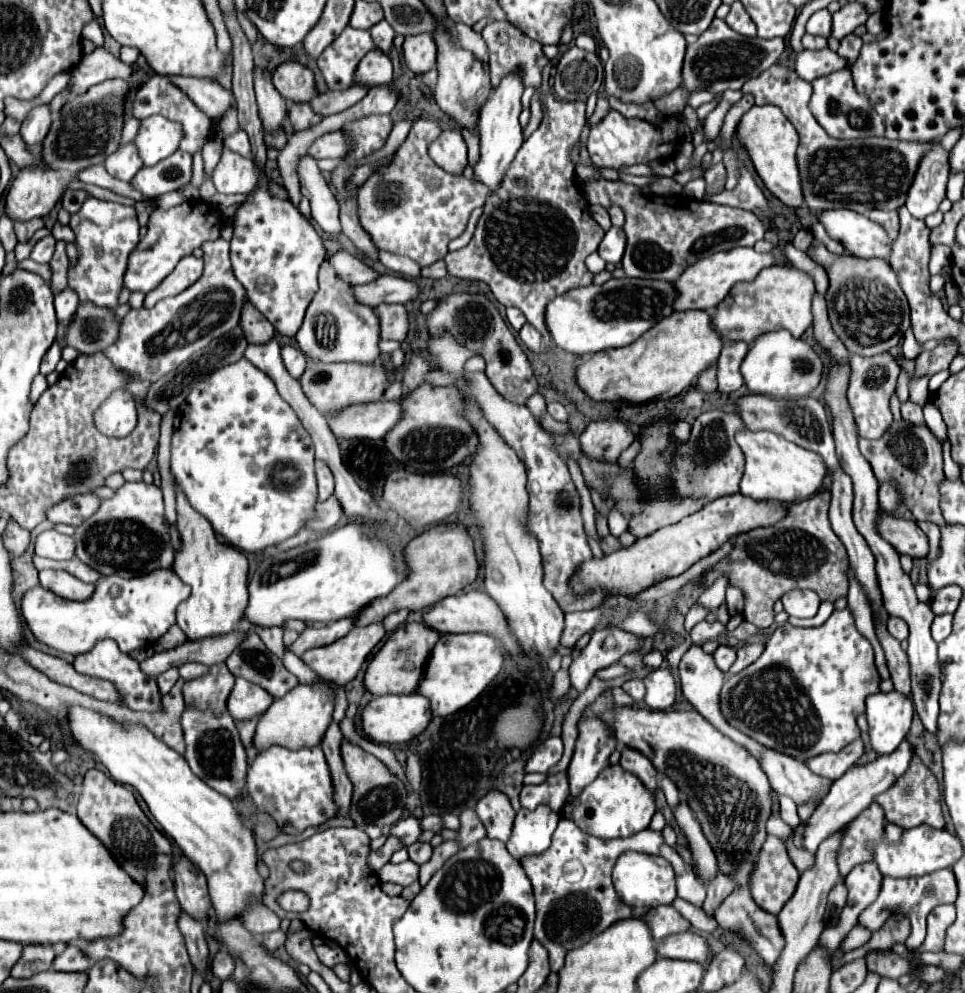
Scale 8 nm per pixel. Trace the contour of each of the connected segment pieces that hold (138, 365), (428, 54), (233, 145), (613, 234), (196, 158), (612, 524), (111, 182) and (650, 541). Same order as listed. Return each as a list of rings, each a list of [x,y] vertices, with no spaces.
[[[223,238],[205,242],[203,252],[203,276],[193,286],[177,296],[163,298],[153,308],[131,310],[123,318],[119,342],[105,350],[105,356],[109,356],[109,360],[119,370],[125,370],[127,374],[149,382],[157,382],[157,378],[163,378],[165,374],[175,370],[197,350],[205,348],[213,338],[219,338],[239,324],[247,294],[233,276],[229,242]]]
[[[423,34],[405,36],[405,42],[403,42],[403,64],[411,72],[425,74],[431,68],[435,68],[435,54],[437,54],[435,42],[423,42]]]
[[[237,130],[233,136],[225,136],[223,138],[223,144],[233,150],[233,152],[239,152],[241,156],[245,158],[253,158],[253,150],[251,150],[251,144],[249,144],[249,138],[245,134],[245,130]]]
[[[611,228],[603,242],[599,244],[599,256],[605,260],[605,262],[621,262],[621,256],[625,252],[625,232],[621,228]]]
[[[199,151],[193,155],[193,175],[192,183],[196,187],[200,187],[205,180],[205,171],[202,158],[202,151]]]
[[[609,510],[609,532],[613,536],[619,536],[627,530],[627,518],[619,510]]]
[[[101,164],[101,166],[91,166],[91,168],[87,168],[85,172],[79,174],[79,180],[85,182],[85,184],[97,184],[97,186],[101,186],[101,188],[113,190],[113,192],[117,192],[117,194],[121,194],[121,196],[129,196],[129,198],[133,198],[133,200],[143,200],[141,194],[137,194],[127,182],[121,182],[121,180],[113,178],[111,174],[107,174],[107,170],[103,168],[103,164]]]
[[[743,494],[721,496],[713,502],[707,502],[699,512],[683,518],[681,522],[661,528],[645,538],[639,538],[629,548],[617,550],[603,558],[591,558],[589,562],[583,562],[581,566],[577,566],[577,570],[571,576],[573,592],[583,594],[583,592],[587,592],[587,590],[591,592],[593,588],[599,586],[603,592],[609,592],[611,596],[631,598],[665,578],[683,574],[697,560],[709,556],[713,550],[723,546],[729,538],[733,538],[741,532],[747,532],[747,530],[777,524],[781,518],[787,516],[785,510],[787,510],[787,506],[781,502],[775,502],[775,500],[761,502],[761,500],[743,496]]]

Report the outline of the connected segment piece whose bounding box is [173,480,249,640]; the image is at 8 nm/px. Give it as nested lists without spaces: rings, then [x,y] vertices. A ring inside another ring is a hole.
[[[173,480],[177,500],[177,530],[181,536],[181,548],[175,552],[173,570],[191,588],[191,596],[177,608],[177,624],[189,640],[207,638],[213,634],[227,634],[239,626],[243,610],[247,606],[247,558],[233,546],[221,544],[215,538],[215,530],[199,512],[195,512],[181,486]]]

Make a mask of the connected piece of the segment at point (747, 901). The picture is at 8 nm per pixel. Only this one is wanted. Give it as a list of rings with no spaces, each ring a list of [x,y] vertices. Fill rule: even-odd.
[[[737,890],[733,894],[729,894],[725,898],[725,902],[717,908],[717,914],[715,914],[715,920],[719,922],[721,928],[725,930],[731,930],[735,934],[739,934],[745,942],[749,942],[749,946],[765,960],[765,964],[769,968],[775,966],[783,946],[785,946],[785,938],[783,938],[783,932],[779,930],[779,924],[777,924],[777,918],[765,910],[761,910],[753,898],[751,898],[751,892],[749,890]]]

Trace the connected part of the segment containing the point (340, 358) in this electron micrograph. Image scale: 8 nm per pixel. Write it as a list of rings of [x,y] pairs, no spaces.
[[[325,260],[319,270],[319,290],[313,296],[303,326],[297,332],[297,344],[313,362],[363,362],[373,364],[379,358],[379,316],[371,306],[357,302],[353,286],[339,278]]]

